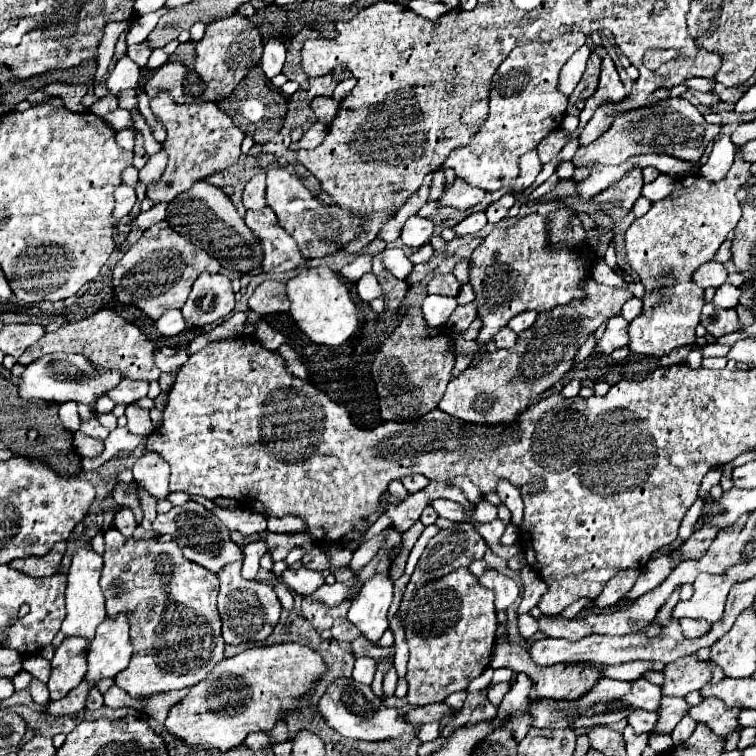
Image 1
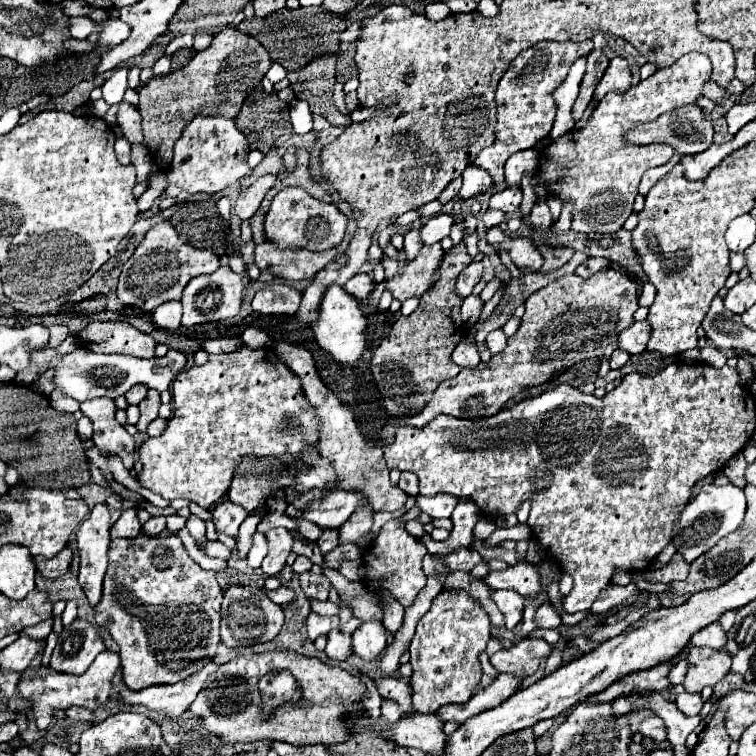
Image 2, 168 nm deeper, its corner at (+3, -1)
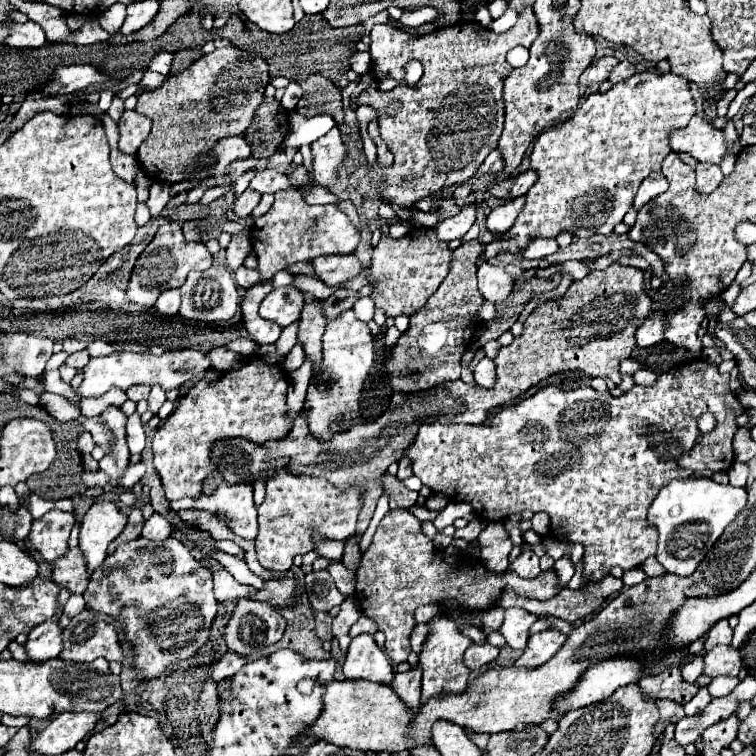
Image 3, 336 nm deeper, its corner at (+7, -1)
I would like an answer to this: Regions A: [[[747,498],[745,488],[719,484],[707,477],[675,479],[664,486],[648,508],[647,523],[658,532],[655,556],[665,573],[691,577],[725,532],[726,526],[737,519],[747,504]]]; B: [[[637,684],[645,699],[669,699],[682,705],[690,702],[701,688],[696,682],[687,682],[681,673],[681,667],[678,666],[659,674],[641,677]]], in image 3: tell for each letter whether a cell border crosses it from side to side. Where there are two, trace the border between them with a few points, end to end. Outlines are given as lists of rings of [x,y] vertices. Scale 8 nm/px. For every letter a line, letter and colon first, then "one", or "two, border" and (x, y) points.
A: one
B: one

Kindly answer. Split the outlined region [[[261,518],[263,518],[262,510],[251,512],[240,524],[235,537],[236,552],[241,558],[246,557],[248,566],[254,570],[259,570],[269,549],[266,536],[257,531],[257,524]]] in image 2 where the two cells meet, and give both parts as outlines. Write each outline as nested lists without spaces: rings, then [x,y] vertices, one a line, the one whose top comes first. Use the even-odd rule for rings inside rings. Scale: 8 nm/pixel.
[[[255,510],[240,524],[238,534],[235,537],[235,547],[241,558],[247,557],[248,551],[251,548],[252,537],[257,532],[257,524],[260,523],[261,518],[263,518],[262,510]]]
[[[258,531],[255,532],[254,537],[252,537],[251,548],[246,557],[248,566],[254,570],[259,570],[264,557],[268,553],[268,549],[269,545],[266,536],[264,534],[258,533]]]

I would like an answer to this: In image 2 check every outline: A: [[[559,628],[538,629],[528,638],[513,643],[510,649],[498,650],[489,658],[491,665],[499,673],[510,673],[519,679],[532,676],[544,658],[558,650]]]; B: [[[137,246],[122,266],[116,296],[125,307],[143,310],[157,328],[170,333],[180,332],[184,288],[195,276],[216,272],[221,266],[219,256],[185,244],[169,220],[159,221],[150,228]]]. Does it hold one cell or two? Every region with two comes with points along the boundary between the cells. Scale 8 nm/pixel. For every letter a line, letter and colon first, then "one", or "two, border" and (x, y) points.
A: two, border (528, 638), (531, 639), (534, 636), (543, 637), (550, 643), (556, 644)
B: two, border (180, 301), (176, 299), (166, 300), (160, 303), (149, 315)

